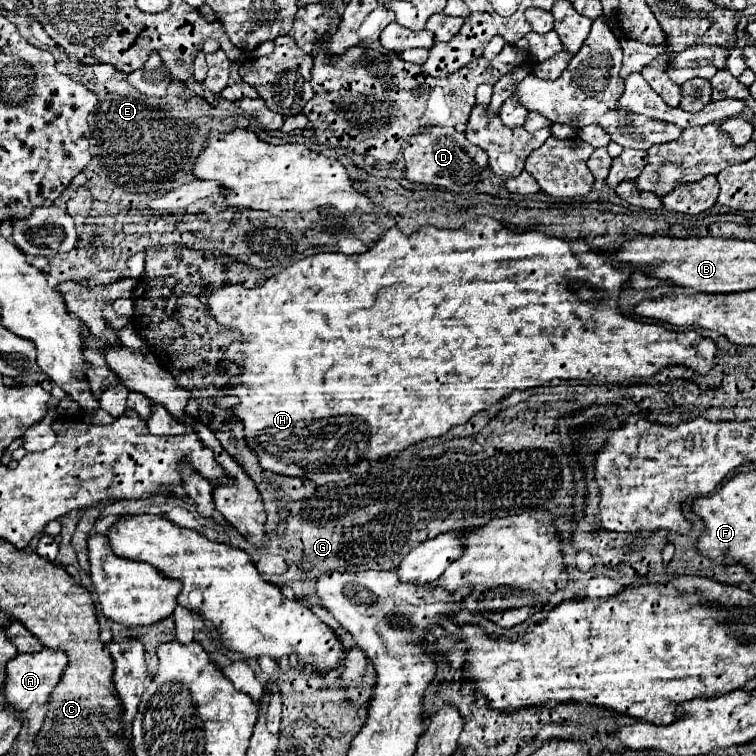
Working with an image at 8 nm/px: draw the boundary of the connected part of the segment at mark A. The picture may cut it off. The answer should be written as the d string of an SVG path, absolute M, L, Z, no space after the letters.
M42 648L40 652L34 652L34 654L18 654L14 660L8 662L8 680L4 686L6 702L18 712L24 712L34 702L46 704L52 690L60 682L64 668L68 666L66 662L68 662L68 656L62 654L62 650L52 650L52 648Z

